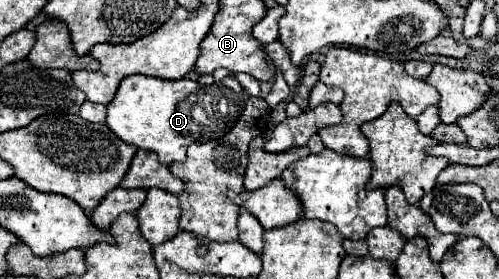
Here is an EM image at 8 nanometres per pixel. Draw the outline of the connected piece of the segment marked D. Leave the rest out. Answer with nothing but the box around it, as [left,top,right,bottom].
[107,75,247,165]

